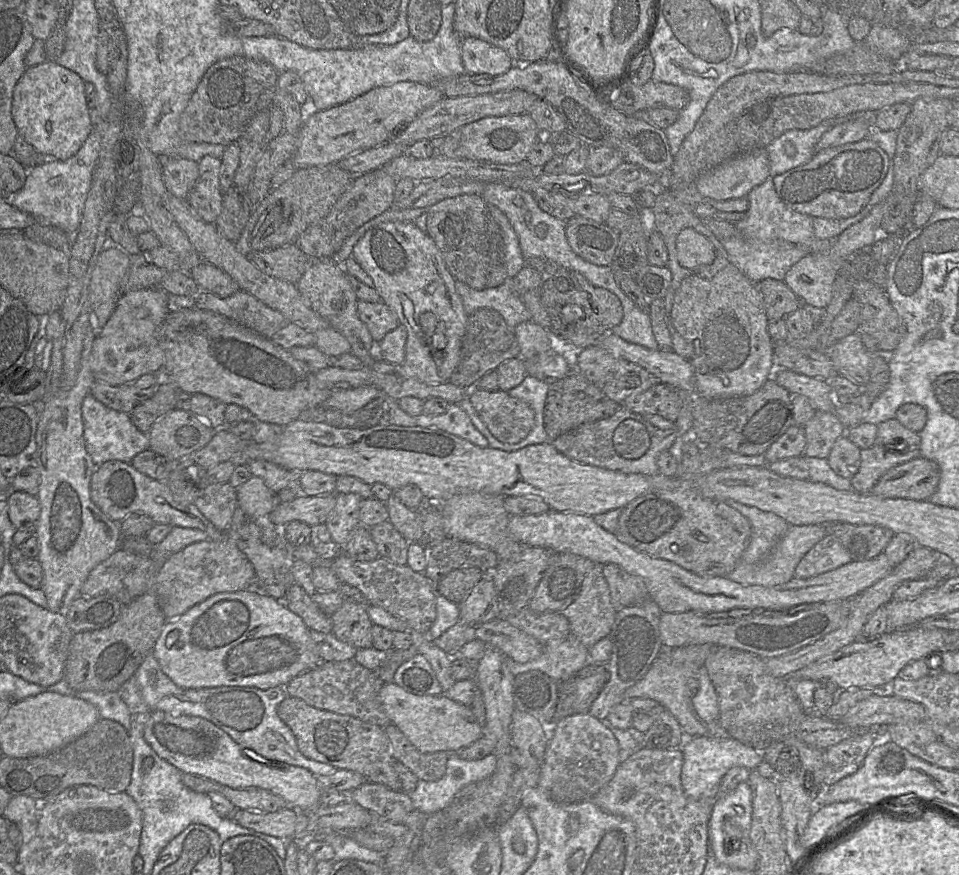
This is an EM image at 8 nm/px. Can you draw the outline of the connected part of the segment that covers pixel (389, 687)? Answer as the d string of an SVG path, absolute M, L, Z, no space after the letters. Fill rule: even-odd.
M384 682L379 691L379 701L390 720L422 753L437 751L458 752L484 735L482 727L469 706L457 703L444 694L415 695L394 682Z

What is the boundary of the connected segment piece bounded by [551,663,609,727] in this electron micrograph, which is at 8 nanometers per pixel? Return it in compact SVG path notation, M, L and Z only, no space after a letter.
M586 664L581 670L557 682L554 724L571 715L588 713L609 679L607 664Z

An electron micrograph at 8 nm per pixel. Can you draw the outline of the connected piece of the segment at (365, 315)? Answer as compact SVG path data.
M359 300L357 310L359 318L367 326L376 344L400 325L397 314L383 301L366 302Z

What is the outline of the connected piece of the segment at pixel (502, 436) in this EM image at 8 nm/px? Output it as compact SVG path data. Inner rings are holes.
M473 388L469 392L469 398L479 417L497 440L502 443L517 444L525 439L533 429L535 414L526 402L511 397L507 392Z

